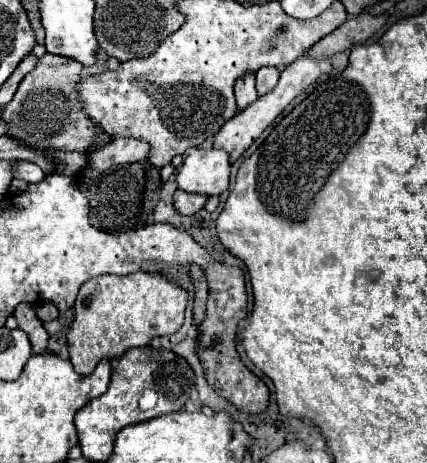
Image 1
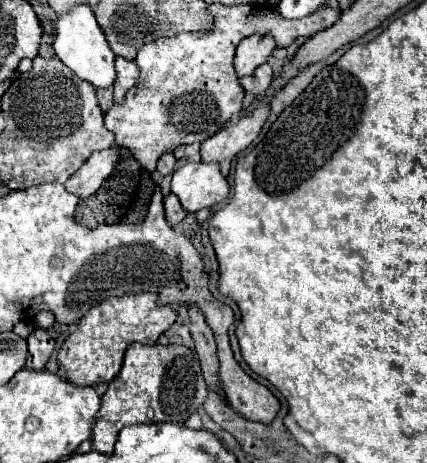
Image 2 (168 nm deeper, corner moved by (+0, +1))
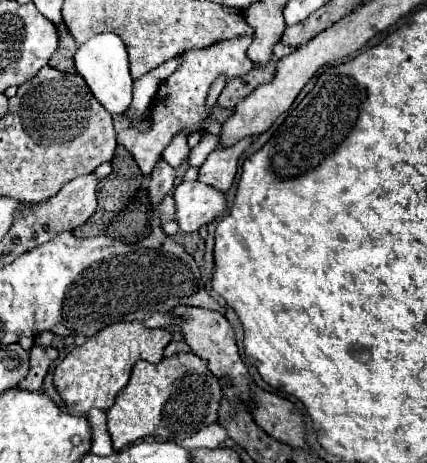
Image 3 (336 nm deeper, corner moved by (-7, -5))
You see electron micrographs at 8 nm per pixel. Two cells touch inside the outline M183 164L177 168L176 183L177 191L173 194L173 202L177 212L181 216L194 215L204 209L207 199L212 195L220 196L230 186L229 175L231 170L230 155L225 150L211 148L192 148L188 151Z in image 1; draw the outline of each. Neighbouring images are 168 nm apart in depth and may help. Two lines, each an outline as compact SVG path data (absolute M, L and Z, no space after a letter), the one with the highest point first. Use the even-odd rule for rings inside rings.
M192 148L177 168L178 189L202 196L220 196L230 186L230 155L225 150Z
M177 189L173 194L173 202L181 216L194 215L197 211L204 209L207 199L208 196L202 196L198 193L186 193L181 189Z

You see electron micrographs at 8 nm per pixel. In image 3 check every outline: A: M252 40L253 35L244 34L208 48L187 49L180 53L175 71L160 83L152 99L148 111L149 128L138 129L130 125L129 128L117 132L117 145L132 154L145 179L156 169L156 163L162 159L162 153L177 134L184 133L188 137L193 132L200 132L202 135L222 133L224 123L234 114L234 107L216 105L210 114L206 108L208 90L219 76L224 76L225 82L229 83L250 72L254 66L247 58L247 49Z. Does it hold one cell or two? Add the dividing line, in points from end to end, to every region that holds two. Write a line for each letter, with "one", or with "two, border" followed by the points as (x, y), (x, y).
A: one

